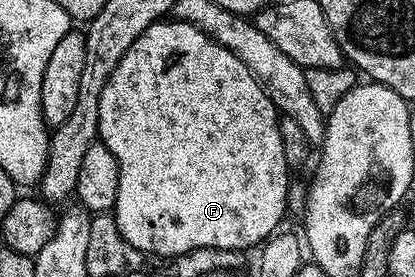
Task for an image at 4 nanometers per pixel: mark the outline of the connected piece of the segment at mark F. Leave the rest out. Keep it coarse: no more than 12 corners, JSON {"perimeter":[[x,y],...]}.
{"perimeter":[[162,19],[97,135],[123,239],[249,251],[289,201],[277,108]]}

